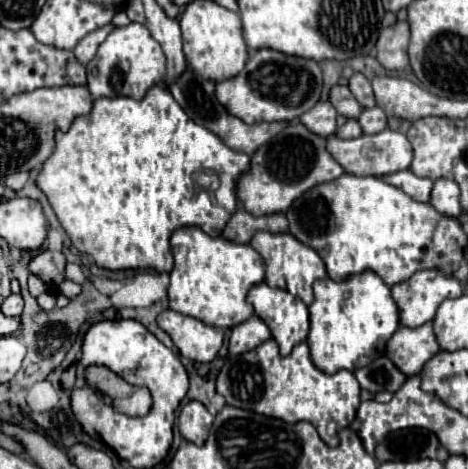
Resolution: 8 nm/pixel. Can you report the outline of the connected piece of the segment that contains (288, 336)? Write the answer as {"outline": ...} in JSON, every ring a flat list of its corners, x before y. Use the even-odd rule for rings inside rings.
{"outline":[[260,282,260,284,252,286,252,290,248,292,248,302,254,306,256,316,260,316,266,322,266,326,270,328,272,338,278,342,282,356,288,356,296,344,300,344,300,342,306,340,308,328,310,328,308,306,300,298,288,294,288,290,270,288,268,284]]}

